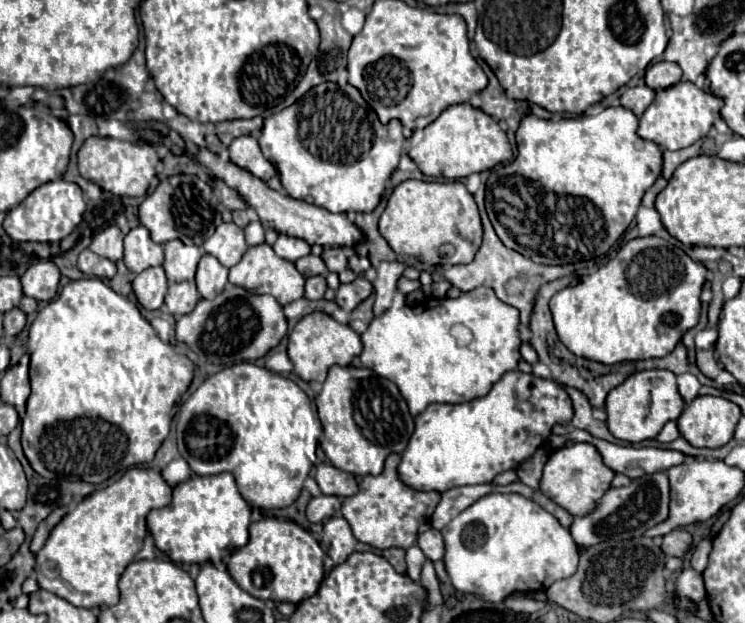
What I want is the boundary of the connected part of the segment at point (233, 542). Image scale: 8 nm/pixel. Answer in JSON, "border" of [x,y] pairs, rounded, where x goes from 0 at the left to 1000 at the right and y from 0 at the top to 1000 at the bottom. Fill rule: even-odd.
{"border":[[[310,759],[283,766],[259,762],[232,785],[232,804],[224,814],[205,817],[197,827],[197,846],[208,865],[208,878],[235,904],[299,904],[313,881],[332,872],[334,839],[337,817],[326,804]]]}

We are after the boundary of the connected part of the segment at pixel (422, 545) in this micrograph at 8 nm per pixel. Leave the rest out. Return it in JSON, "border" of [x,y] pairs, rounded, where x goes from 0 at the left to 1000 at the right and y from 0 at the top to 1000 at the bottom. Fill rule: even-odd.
{"border":[[[576,849],[570,856],[562,856],[560,862],[560,875],[562,881],[570,888],[570,894],[576,900],[589,900],[595,897],[595,888],[597,888],[597,875],[595,875],[595,862],[587,849]]]}

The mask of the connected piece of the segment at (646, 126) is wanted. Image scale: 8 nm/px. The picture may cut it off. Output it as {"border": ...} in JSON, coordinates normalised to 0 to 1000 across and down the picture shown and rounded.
{"border":[[[911,130],[909,136],[901,136],[895,143],[885,143],[879,152],[879,162],[868,172],[863,188],[858,191],[858,220],[882,230],[887,239],[909,242],[917,236],[930,233],[933,226],[944,223],[952,207],[957,204],[960,191],[965,188],[970,162],[954,149],[946,149],[944,143],[933,140],[925,130]]]}

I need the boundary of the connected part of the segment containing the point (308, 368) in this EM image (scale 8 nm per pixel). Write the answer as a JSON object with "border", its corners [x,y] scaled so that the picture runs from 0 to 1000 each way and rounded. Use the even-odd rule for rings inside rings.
{"border":[[[423,499],[423,502],[401,512],[401,518],[393,525],[393,531],[388,538],[388,563],[385,567],[396,589],[396,599],[407,612],[434,615],[439,605],[439,592],[444,586],[466,589],[471,583],[471,576],[485,567],[485,560],[487,560],[485,541],[468,522],[458,522],[439,502]]]}

